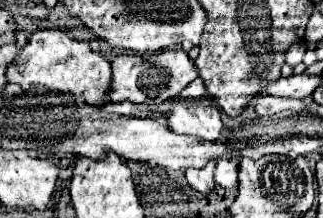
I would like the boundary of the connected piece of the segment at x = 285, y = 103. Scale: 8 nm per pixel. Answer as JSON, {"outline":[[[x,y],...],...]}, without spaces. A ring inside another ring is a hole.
{"outline":[[[261,94],[257,96],[257,106],[255,112],[259,116],[273,116],[277,112],[285,112],[291,110],[295,114],[305,112],[307,104],[303,100],[293,100],[293,98],[277,98],[277,96],[269,96],[269,94]]]}

